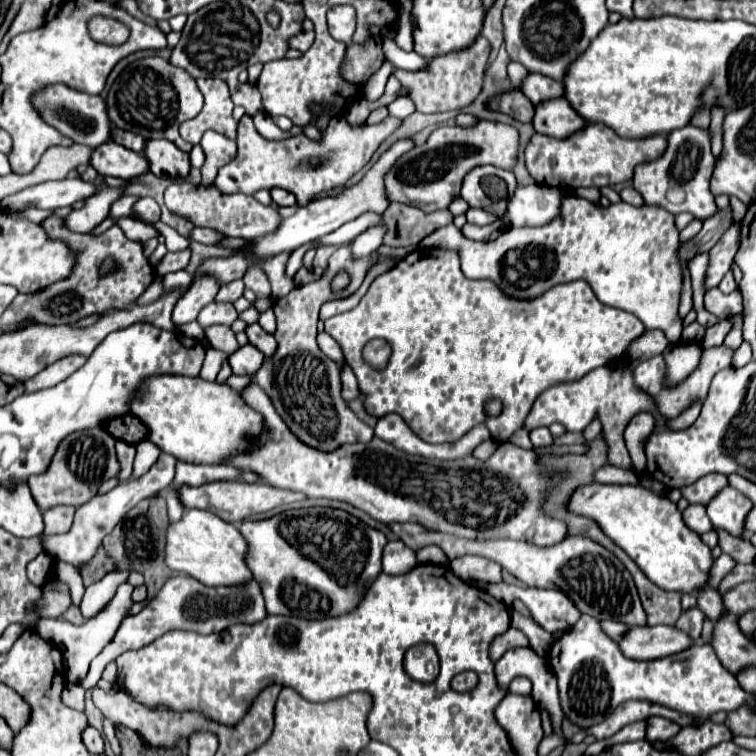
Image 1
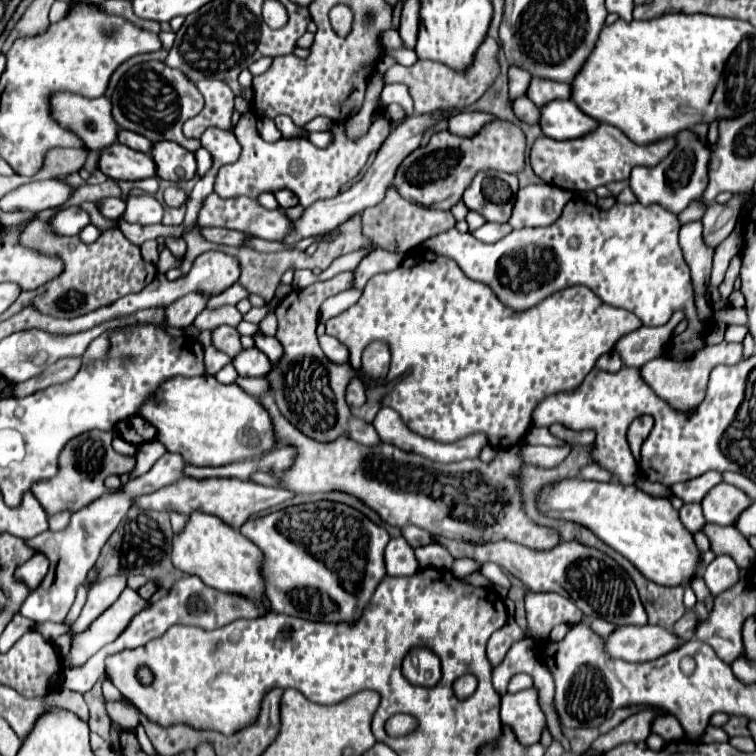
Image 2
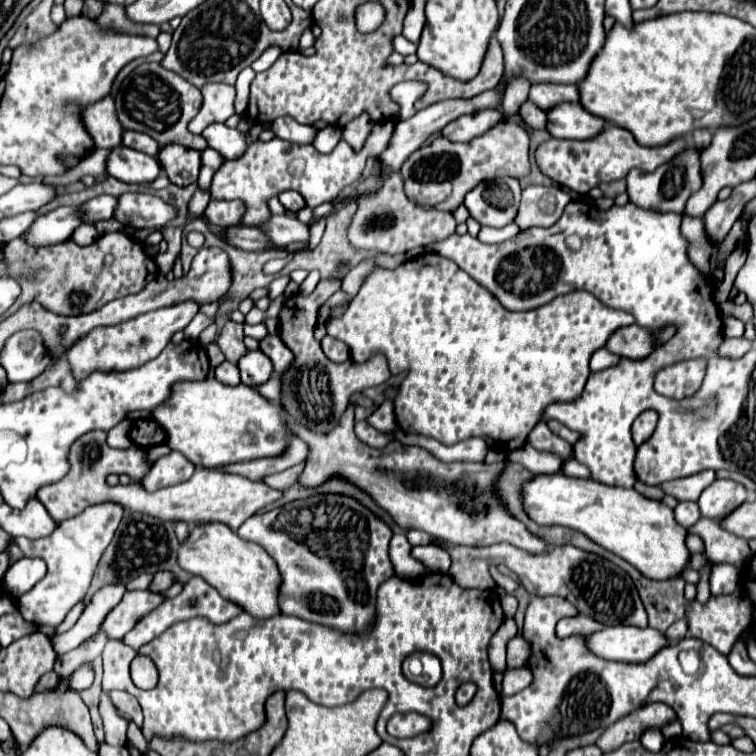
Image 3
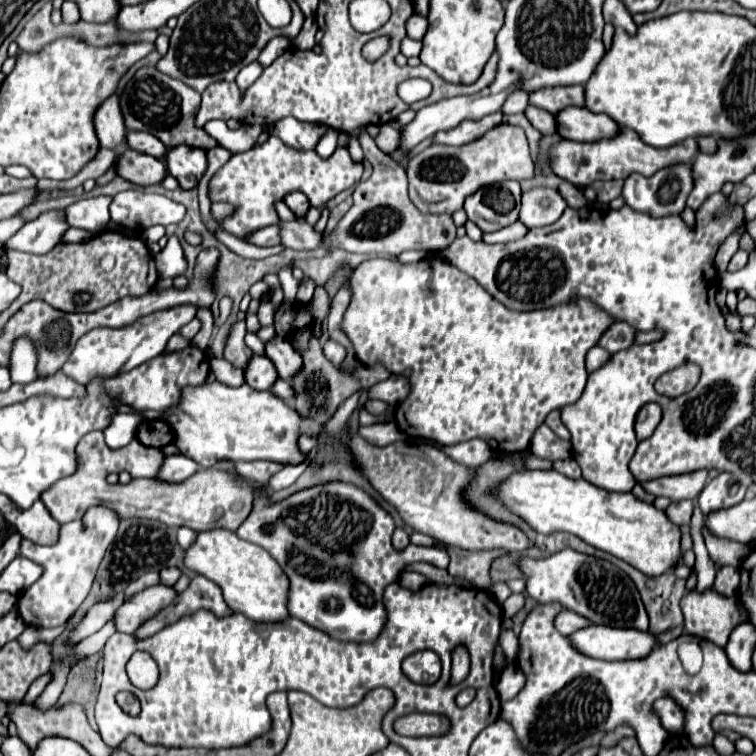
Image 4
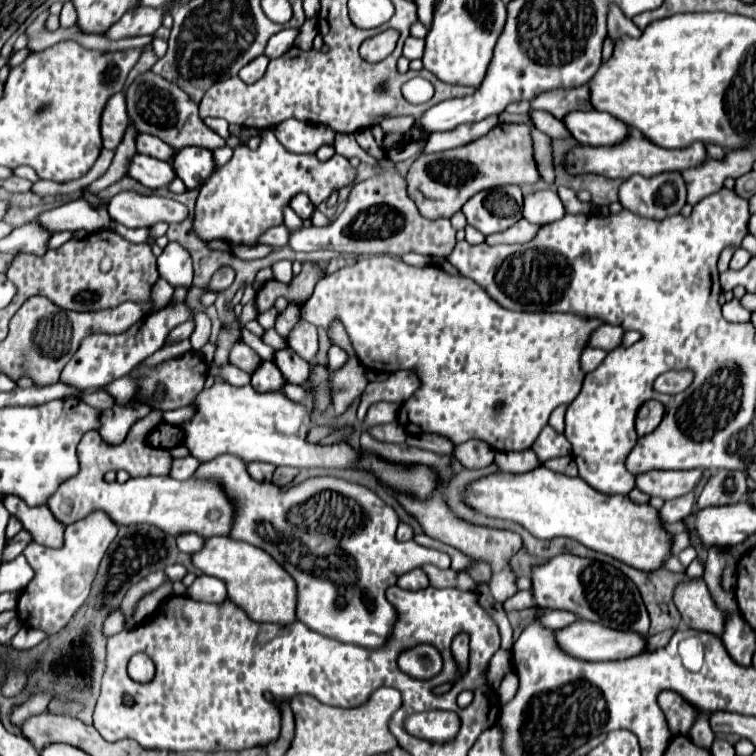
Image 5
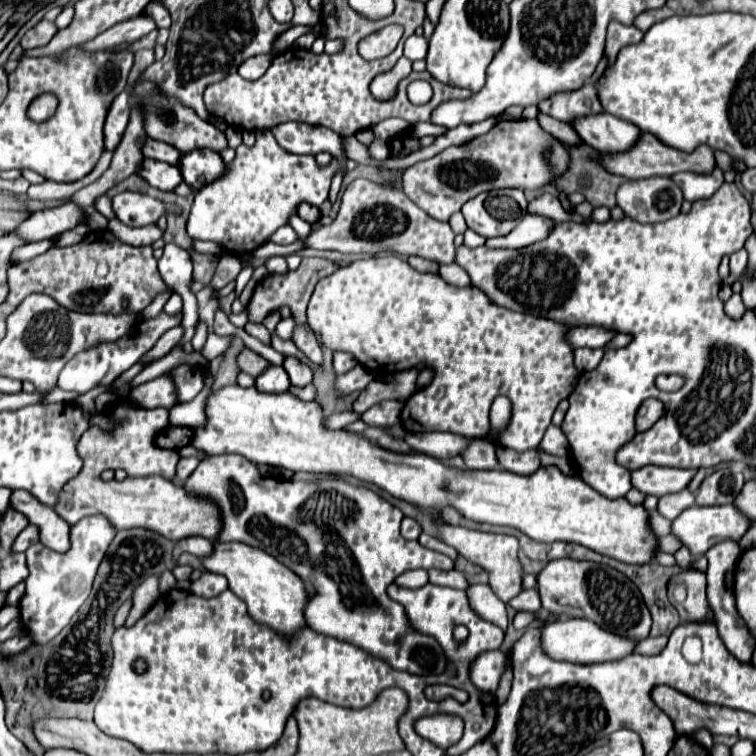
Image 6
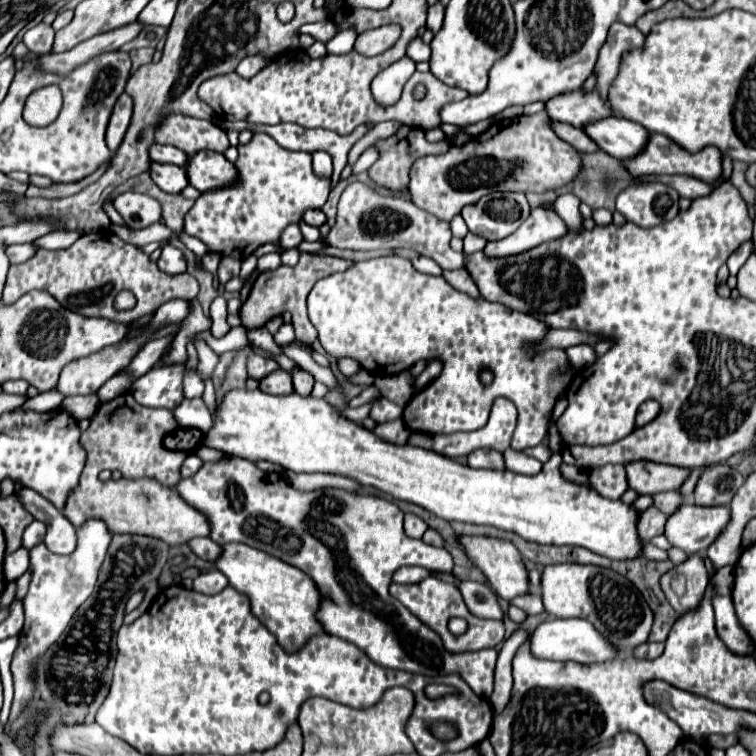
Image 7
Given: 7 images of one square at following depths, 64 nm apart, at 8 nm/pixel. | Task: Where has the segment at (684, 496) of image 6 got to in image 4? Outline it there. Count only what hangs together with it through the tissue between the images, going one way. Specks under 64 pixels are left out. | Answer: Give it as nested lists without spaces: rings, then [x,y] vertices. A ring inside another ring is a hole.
[[[680,500],[680,502],[672,502],[666,508],[666,516],[674,522],[674,524],[688,524],[692,518],[692,508],[694,502],[692,500]]]

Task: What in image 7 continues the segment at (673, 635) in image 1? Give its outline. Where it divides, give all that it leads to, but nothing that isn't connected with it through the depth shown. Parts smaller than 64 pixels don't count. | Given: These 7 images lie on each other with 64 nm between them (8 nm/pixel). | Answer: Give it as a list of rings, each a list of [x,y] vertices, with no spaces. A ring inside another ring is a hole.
[[[548,618],[544,620],[532,634],[530,634],[530,652],[536,658],[544,660],[574,660],[580,664],[594,664],[594,662],[606,662],[616,656],[612,646],[596,632],[588,620],[560,620],[560,618]]]

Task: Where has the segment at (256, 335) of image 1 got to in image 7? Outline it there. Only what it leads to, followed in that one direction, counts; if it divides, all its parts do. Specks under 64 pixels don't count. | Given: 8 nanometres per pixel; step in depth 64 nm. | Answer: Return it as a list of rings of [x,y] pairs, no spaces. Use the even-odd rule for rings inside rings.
[[[294,370],[292,372],[292,380],[294,380],[294,390],[300,394],[300,396],[310,396],[312,394],[312,374],[304,372],[304,370]]]

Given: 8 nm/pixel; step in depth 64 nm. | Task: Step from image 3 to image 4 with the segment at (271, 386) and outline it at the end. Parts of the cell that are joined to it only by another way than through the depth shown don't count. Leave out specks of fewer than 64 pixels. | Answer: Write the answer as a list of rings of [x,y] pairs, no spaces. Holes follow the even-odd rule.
[[[278,378],[274,383],[271,392],[283,400],[288,400],[293,397],[295,393],[291,383],[289,381],[284,381],[281,378]]]

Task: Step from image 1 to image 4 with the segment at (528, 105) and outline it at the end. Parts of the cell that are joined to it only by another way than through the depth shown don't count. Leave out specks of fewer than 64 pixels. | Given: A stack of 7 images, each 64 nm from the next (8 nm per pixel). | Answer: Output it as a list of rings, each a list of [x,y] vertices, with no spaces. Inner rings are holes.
[[[528,106],[528,108],[526,108],[526,116],[528,116],[530,124],[532,124],[538,132],[542,132],[542,134],[556,134],[556,132],[558,132],[558,124],[556,124],[556,120],[554,120],[552,114],[548,114],[548,112],[540,110],[540,108]]]

